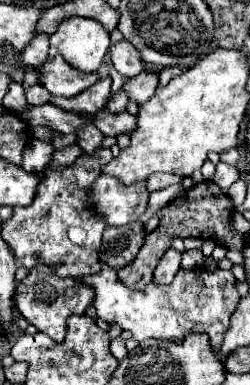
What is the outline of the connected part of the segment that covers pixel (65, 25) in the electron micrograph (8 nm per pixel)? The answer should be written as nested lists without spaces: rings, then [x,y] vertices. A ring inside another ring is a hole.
[[[68,17],[50,37],[50,57],[62,55],[78,71],[92,73],[100,69],[108,45],[110,33],[100,23],[84,17]]]

